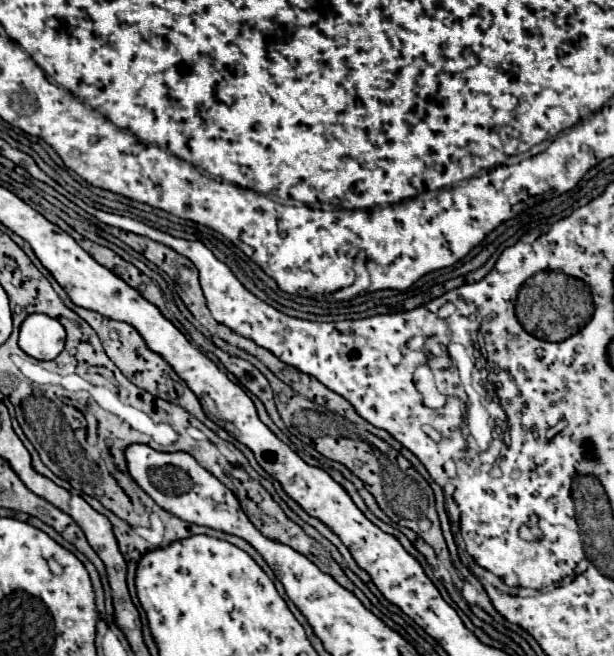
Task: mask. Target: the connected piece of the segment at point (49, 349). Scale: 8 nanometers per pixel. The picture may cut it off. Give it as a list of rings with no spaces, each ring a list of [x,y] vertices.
[[[30,314],[20,328],[18,346],[36,360],[54,360],[64,350],[66,330],[46,314]]]

